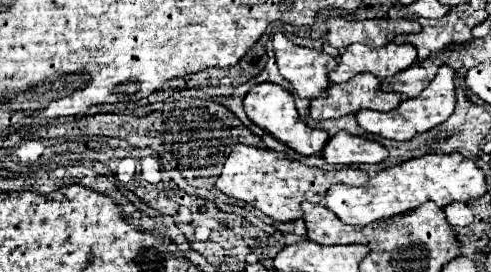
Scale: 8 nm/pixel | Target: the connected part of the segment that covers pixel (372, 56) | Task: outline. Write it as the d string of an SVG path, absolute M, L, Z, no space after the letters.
M353 43L341 55L337 69L329 71L329 79L333 83L345 83L353 79L357 73L373 73L375 77L385 79L411 67L415 59L417 59L417 51L409 43L407 45L389 43L383 47Z

